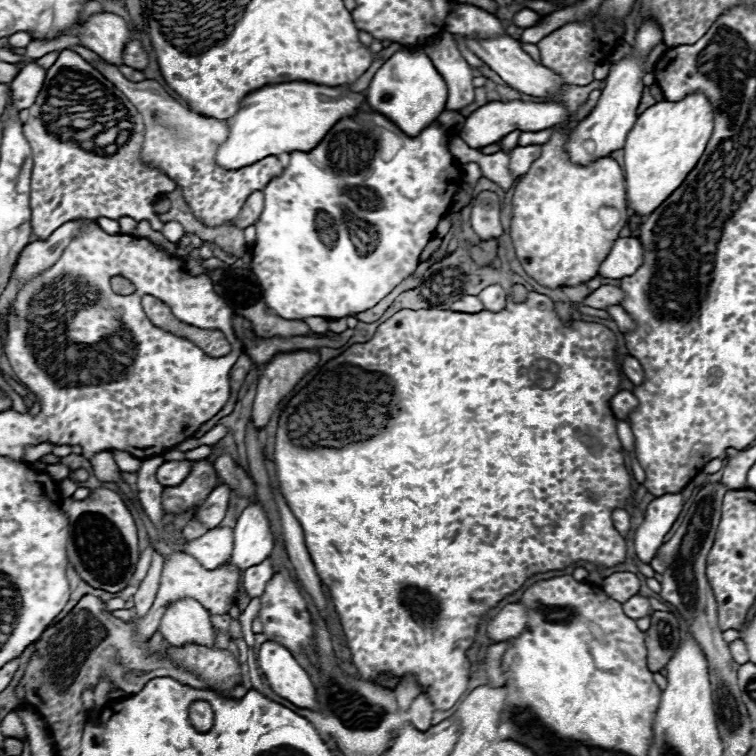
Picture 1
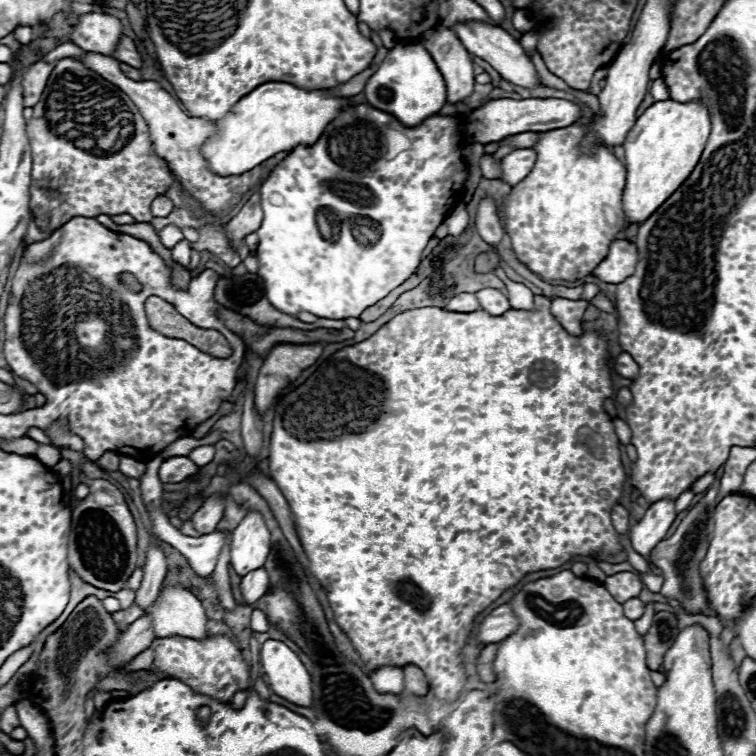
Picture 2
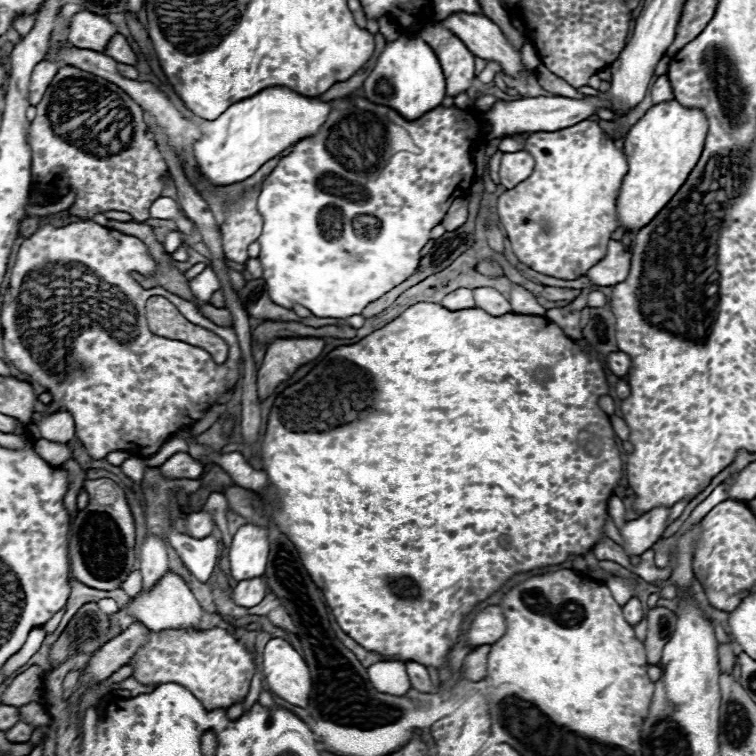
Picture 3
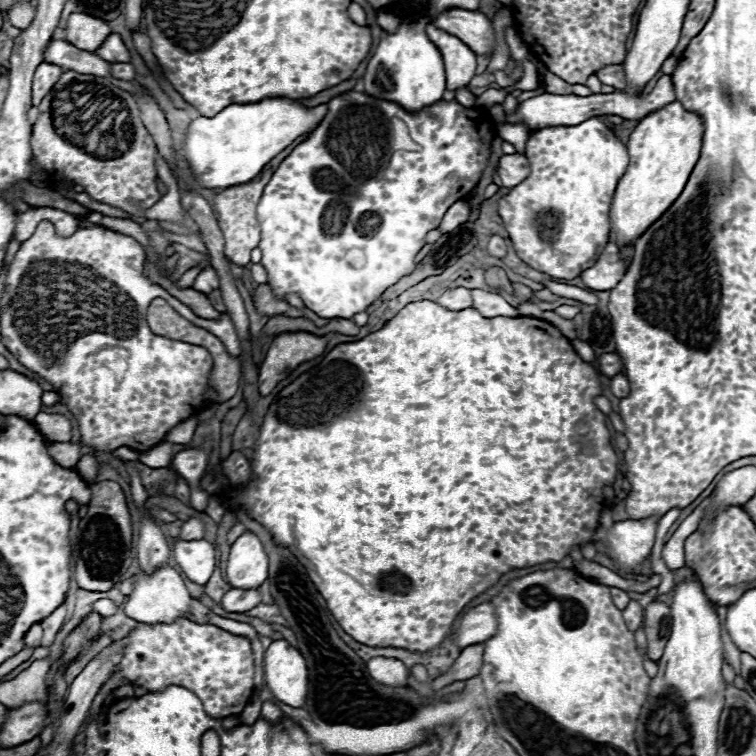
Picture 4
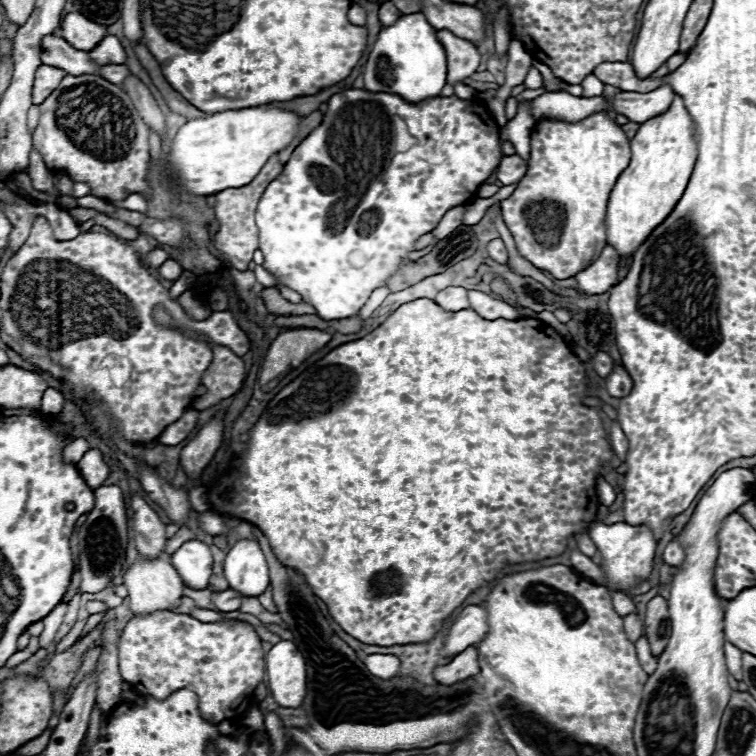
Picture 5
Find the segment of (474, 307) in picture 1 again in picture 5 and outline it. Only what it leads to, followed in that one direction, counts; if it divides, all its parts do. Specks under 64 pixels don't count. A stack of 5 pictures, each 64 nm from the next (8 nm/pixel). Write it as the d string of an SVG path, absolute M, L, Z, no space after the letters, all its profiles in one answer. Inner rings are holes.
M450 286L436 296L436 304L440 304L448 312L458 312L458 310L470 308L468 290L460 288L460 286Z

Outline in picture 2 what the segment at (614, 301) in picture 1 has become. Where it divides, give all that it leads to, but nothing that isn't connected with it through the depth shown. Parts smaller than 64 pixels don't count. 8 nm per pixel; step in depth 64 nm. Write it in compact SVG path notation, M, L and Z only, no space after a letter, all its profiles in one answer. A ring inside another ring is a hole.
M554 298L552 300L552 314L554 318L568 330L568 332L578 332L580 328L580 318L582 312L590 306L586 300L566 300L566 298Z

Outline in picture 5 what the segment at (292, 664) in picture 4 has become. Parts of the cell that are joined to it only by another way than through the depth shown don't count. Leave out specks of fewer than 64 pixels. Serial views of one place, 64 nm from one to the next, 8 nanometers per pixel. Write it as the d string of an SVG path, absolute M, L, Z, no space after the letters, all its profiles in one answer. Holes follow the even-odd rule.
M280 640L264 656L268 688L284 708L298 708L306 696L306 662L294 642Z

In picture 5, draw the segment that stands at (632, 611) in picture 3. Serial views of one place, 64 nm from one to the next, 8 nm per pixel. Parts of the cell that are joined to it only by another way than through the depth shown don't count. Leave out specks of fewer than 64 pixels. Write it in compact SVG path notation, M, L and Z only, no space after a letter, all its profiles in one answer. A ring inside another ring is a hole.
M632 612L624 616L624 630L632 642L636 642L642 636L642 622L638 618L638 612Z

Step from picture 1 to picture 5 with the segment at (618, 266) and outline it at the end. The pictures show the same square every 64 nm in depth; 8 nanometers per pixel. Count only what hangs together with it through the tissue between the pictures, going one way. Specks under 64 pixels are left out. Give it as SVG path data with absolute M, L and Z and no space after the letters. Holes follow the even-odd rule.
M606 246L594 264L574 276L578 280L578 290L582 294L602 294L608 292L618 282L618 254L612 246Z

